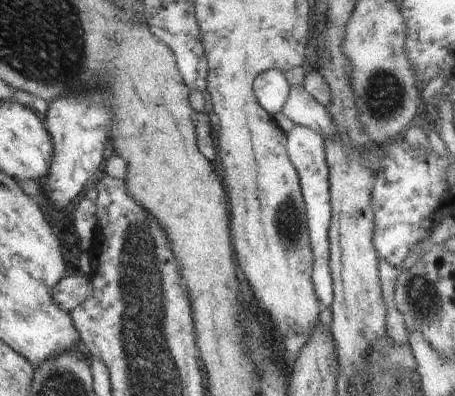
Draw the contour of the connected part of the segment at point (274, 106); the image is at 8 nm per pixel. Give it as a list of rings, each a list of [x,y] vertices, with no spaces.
[[[266,70],[253,82],[253,93],[260,106],[274,116],[280,114],[286,105],[290,87],[280,70]]]

